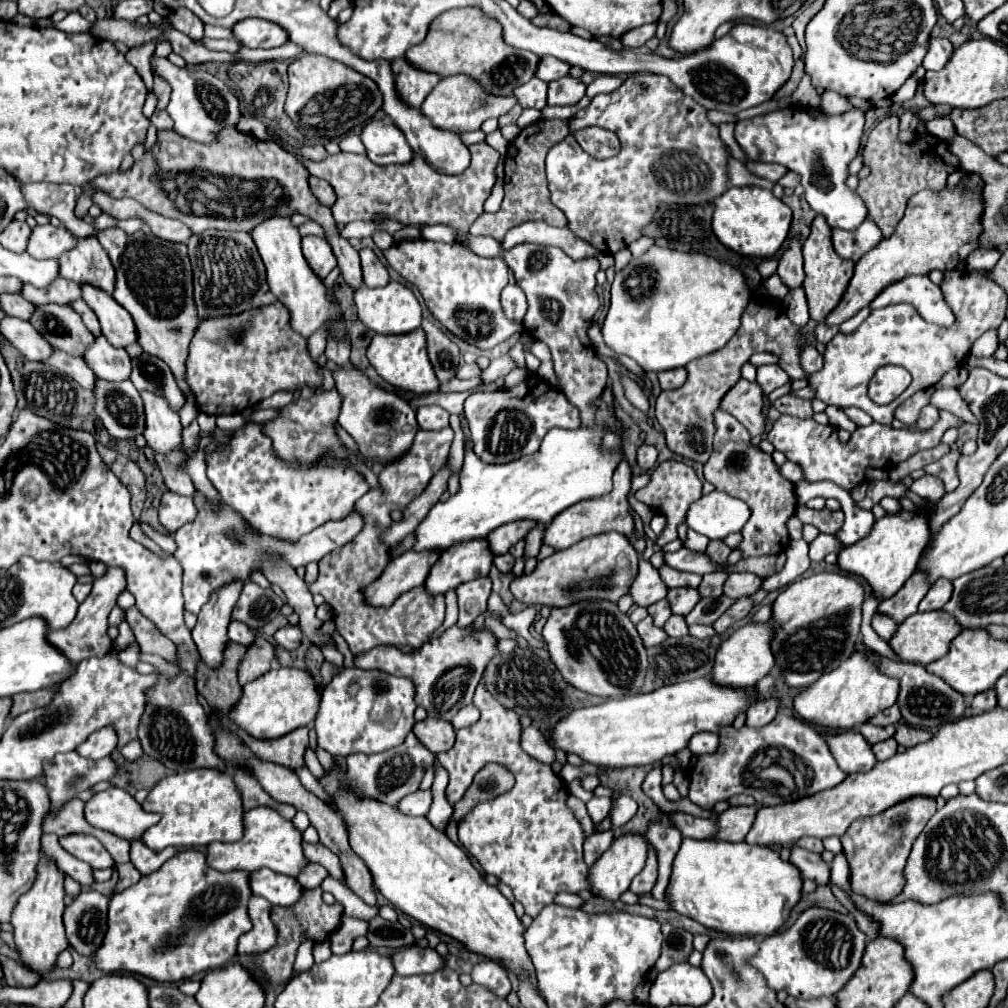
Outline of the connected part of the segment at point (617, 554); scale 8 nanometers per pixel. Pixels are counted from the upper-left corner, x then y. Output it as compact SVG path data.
M617 532L589 536L567 550L559 550L553 556L537 562L537 568L531 574L513 578L509 590L519 602L549 608L567 608L579 600L617 602L621 596L629 594L629 586L637 576L637 560L639 556L635 548L625 536Z

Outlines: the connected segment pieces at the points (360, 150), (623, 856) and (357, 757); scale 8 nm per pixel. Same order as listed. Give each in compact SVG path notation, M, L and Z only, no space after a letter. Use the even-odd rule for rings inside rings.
M351 134L351 136L347 136L347 138L343 138L341 142L339 142L339 146L341 146L341 150L343 152L351 152L351 154L365 154L365 146L363 146L363 142L361 142L361 138L359 136L355 136L355 134Z
M625 832L609 850L601 854L593 868L589 868L591 892L595 896L617 900L619 894L629 890L629 884L635 874L639 874L645 866L647 840L639 832Z
M407 734L405 742L401 746L395 746L393 750L385 750L381 754L351 754L347 758L347 776L349 780L367 796L395 806L403 796L417 792L419 782L427 768L433 764L433 754L417 742L415 734Z

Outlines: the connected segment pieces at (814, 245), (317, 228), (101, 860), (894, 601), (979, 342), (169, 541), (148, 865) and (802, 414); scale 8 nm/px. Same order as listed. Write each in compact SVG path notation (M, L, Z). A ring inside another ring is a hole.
M817 214L813 220L813 226L811 226L811 234L803 244L803 258L805 258L803 290L807 294L809 314L817 322L823 322L825 316L837 306L837 302L841 300L841 296L853 276L853 266L855 266L853 260L843 260L841 256L837 256L837 252L833 250L831 232L833 232L833 228L829 226L829 222L825 222L825 218L821 218Z
M313 220L307 221L305 224L299 226L298 229L302 237L306 235L315 235L326 238L323 228Z
M71 834L71 836L63 836L59 838L61 846L73 854L75 858L87 862L91 868L113 868L113 856L103 848L101 842L97 842L97 838L93 836L85 836L85 834Z
M917 568L915 574L903 584L903 588L895 596L879 604L879 612L895 618L897 622L903 622L907 616L917 612L917 604L929 592L929 588L931 586L929 582L925 582L925 574L921 574L921 570Z
M993 329L985 332L974 342L971 348L971 354L977 357L987 357L993 355L997 348L997 329Z
M137 522L139 526L141 526L141 530L157 544L157 546L161 546L167 554L173 554L175 552L175 542L173 542L173 536L171 534L159 534L157 530L153 530L149 524L145 524L145 522Z
M141 840L131 842L131 862L133 866L141 872L141 874L151 874L157 868L161 868L173 854L177 852L177 848L165 848L161 852L149 850Z
M793 394L781 396L773 406L775 406L781 414L789 414L789 416L797 416L797 418L811 418L811 416L813 416L811 400L797 398L797 396L793 396Z

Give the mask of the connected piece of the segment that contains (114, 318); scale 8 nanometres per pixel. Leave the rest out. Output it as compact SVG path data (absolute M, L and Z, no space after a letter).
M81 286L83 300L93 308L97 314L105 338L117 346L127 348L129 344L137 344L137 326L133 326L133 318L123 306L93 286Z

